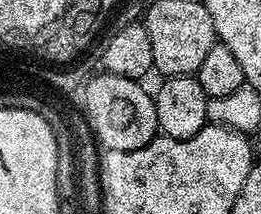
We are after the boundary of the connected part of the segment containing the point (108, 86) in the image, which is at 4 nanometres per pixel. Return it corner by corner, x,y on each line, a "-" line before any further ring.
100,70
88,76
86,83
82,110
90,111
92,135
105,149
138,150
158,135
156,102
153,93
147,92
140,80

